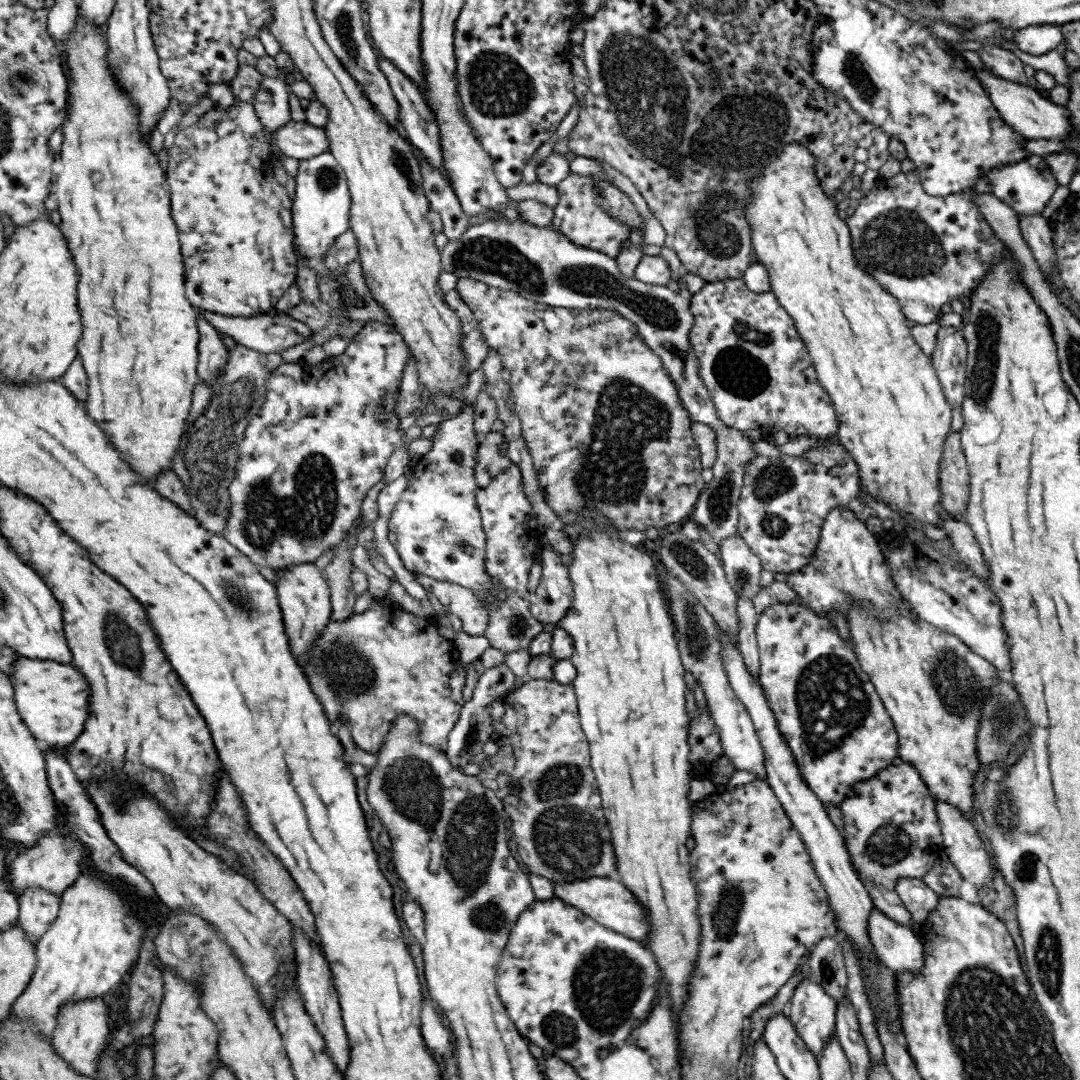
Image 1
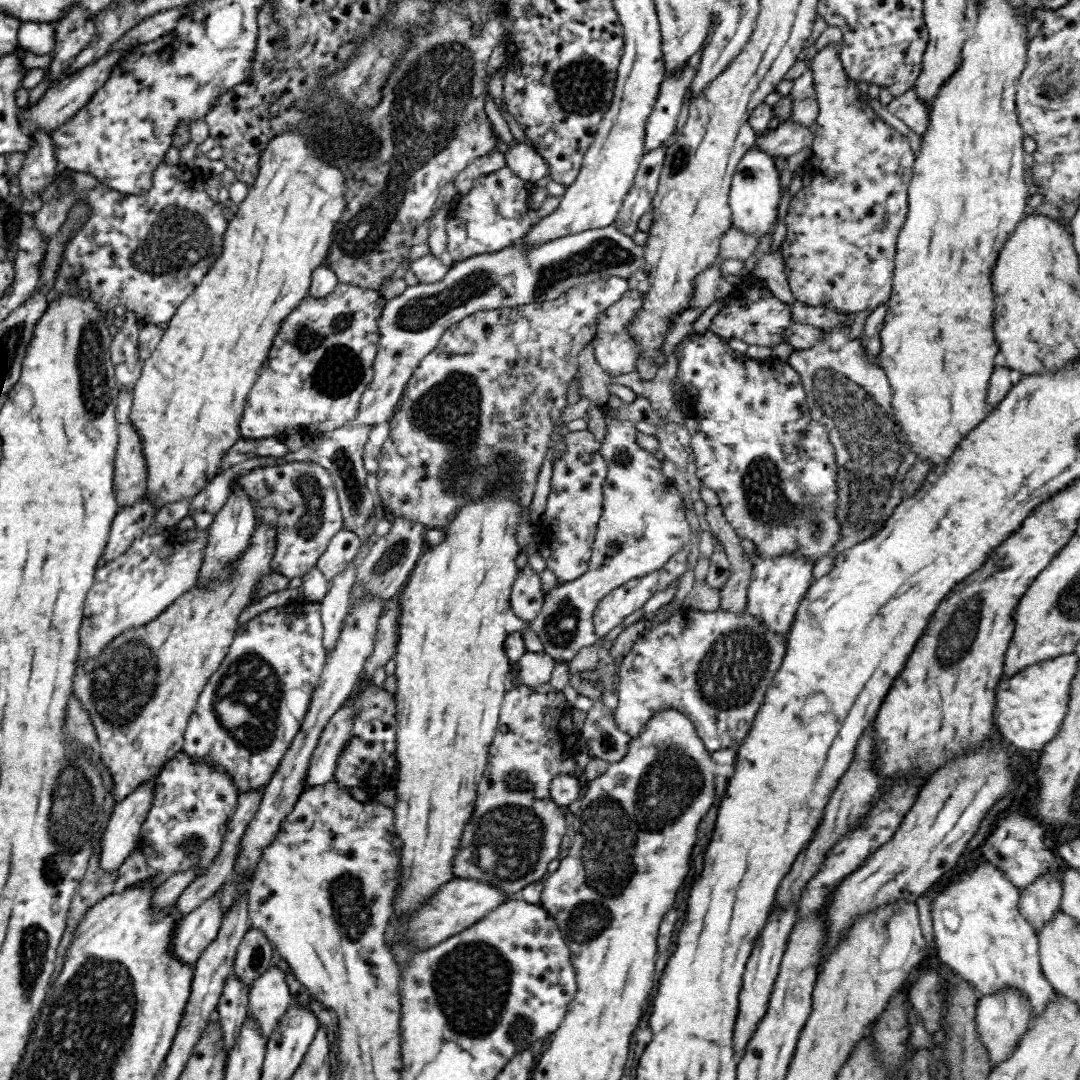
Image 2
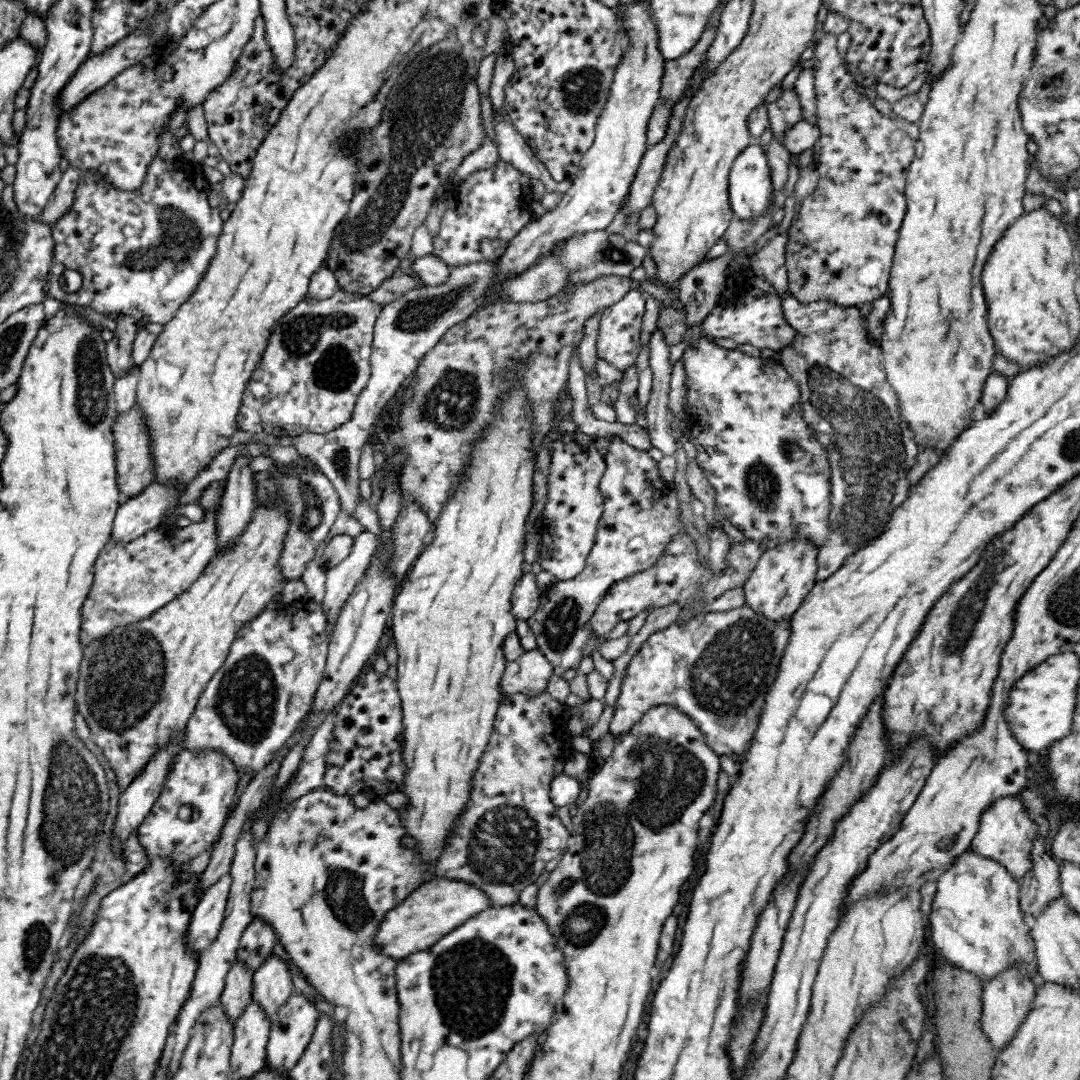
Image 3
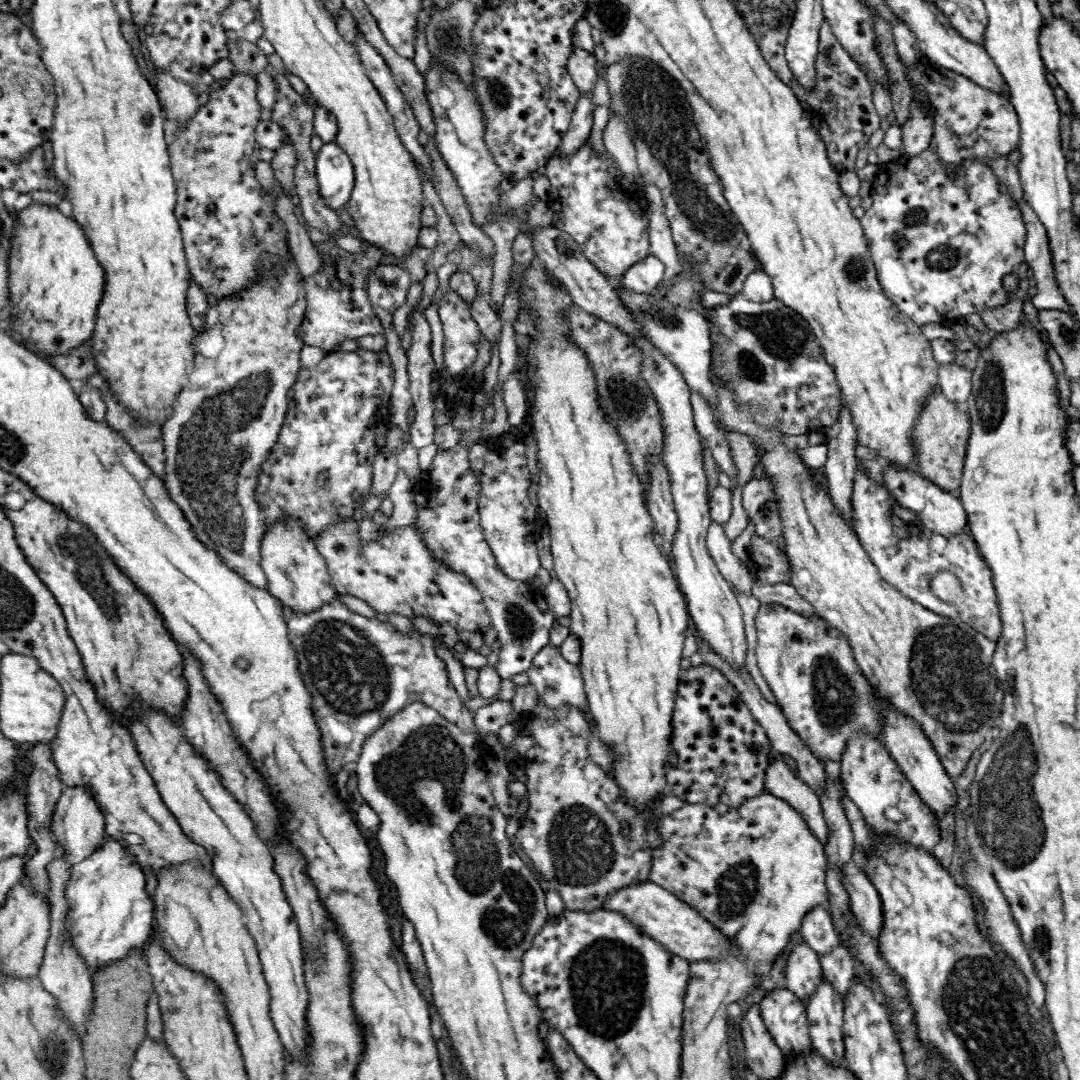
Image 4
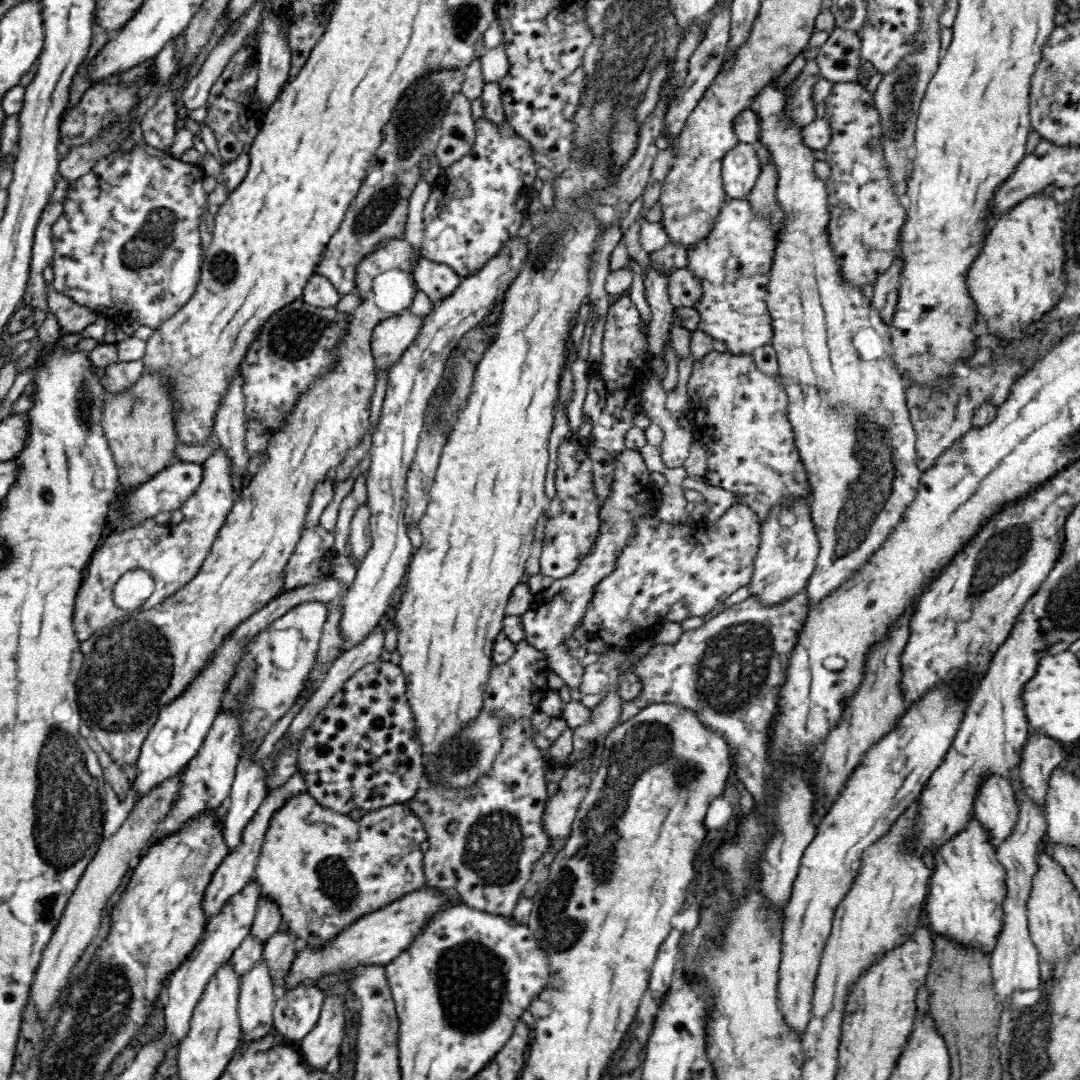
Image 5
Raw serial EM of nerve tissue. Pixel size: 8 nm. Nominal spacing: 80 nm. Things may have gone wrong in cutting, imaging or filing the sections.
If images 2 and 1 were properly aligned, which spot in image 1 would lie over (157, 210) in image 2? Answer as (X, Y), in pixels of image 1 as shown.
(922, 210)

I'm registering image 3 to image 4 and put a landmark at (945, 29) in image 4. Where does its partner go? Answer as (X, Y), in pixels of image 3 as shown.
(134, 29)

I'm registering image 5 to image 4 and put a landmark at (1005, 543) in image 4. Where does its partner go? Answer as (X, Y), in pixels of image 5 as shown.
(74, 543)

